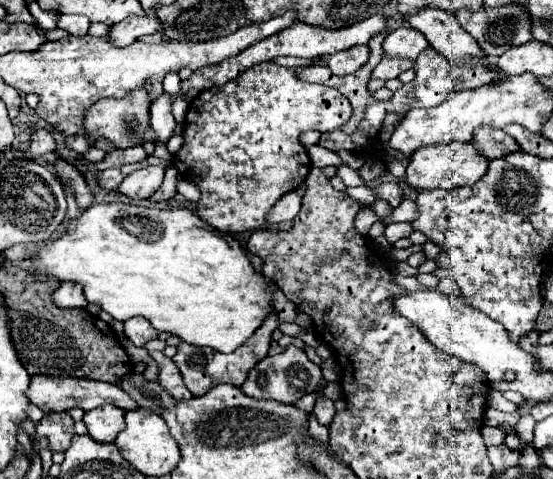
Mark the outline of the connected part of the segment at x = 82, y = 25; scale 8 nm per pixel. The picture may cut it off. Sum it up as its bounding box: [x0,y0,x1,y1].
[58,16,90,36]

